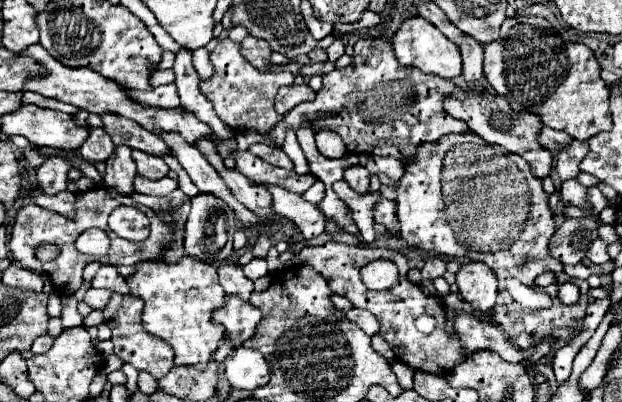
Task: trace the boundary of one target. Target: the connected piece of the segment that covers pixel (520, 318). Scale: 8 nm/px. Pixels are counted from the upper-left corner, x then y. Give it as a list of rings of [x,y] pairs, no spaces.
[[[558,268],[558,276],[556,276],[556,278],[558,278],[558,282],[546,288],[546,294],[552,296],[552,306],[550,306],[550,308],[535,310],[533,312],[532,310],[525,311],[522,309],[518,312],[518,316],[514,316],[516,320],[512,320],[512,324],[510,324],[510,330],[508,330],[507,335],[510,337],[510,340],[512,340],[512,344],[518,346],[522,352],[530,352],[530,350],[534,350],[544,338],[572,342],[574,336],[580,334],[580,332],[584,330],[584,316],[586,316],[588,290],[590,290],[588,282],[586,282],[586,280],[578,280],[578,282],[574,282],[574,284],[578,284],[578,288],[582,290],[580,306],[564,306],[564,304],[558,300],[556,292],[558,292],[558,286],[560,286],[562,282],[568,282],[570,278],[564,274],[564,268]]]

